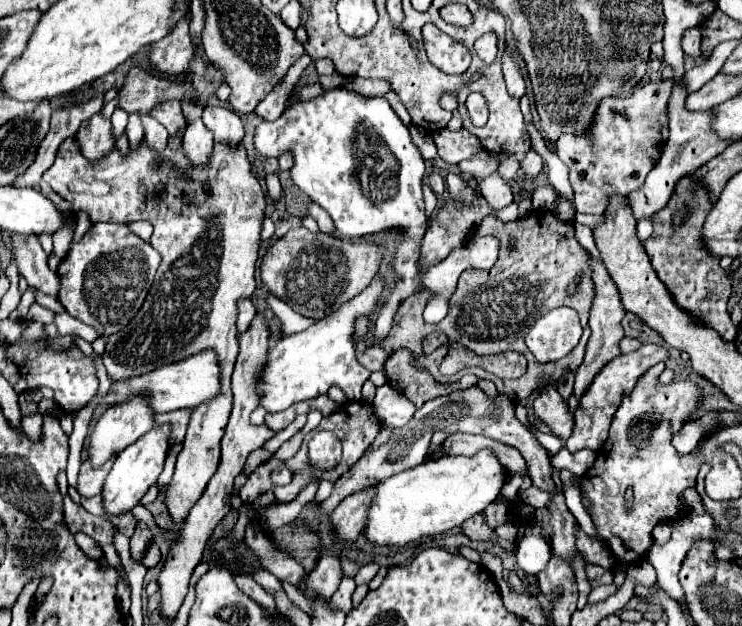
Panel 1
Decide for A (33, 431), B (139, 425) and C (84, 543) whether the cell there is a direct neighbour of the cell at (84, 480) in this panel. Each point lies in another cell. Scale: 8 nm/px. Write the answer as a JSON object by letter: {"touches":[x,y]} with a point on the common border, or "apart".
{"A":"apart","B":{"touches":[100,466]},"C":"apart"}

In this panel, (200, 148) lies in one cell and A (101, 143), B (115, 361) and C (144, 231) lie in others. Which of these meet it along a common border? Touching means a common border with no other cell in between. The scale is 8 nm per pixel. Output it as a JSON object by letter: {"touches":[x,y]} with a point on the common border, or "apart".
{"A":"apart","B":{"touches":[191,160]},"C":"apart"}

